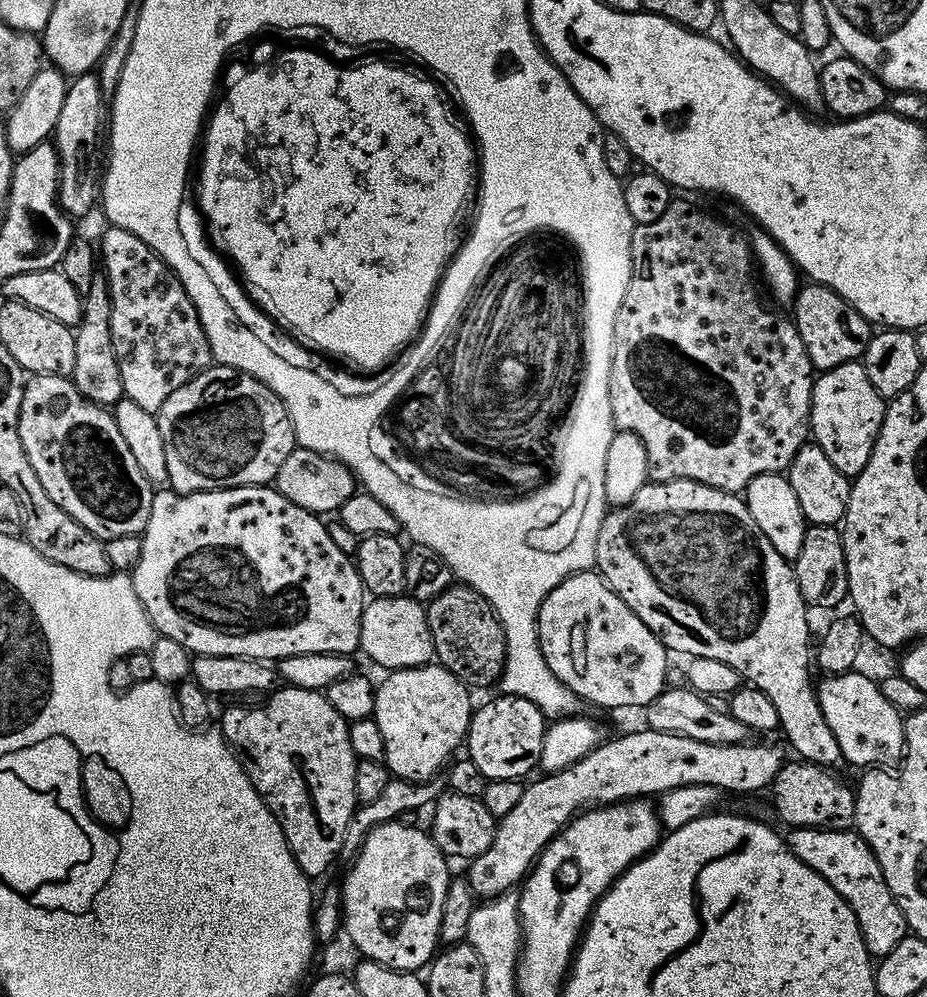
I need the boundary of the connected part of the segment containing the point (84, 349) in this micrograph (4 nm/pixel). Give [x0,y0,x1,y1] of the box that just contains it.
[70,271,124,406]

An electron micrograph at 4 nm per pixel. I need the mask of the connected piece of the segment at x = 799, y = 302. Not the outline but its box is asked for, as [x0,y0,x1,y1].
[790,282,874,370]

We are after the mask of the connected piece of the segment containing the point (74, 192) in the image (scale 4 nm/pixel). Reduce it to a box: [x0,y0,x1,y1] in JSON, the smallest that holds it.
[52,73,104,218]

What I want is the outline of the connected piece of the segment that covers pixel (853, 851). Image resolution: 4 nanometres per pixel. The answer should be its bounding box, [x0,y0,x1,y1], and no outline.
[786,828,909,957]

